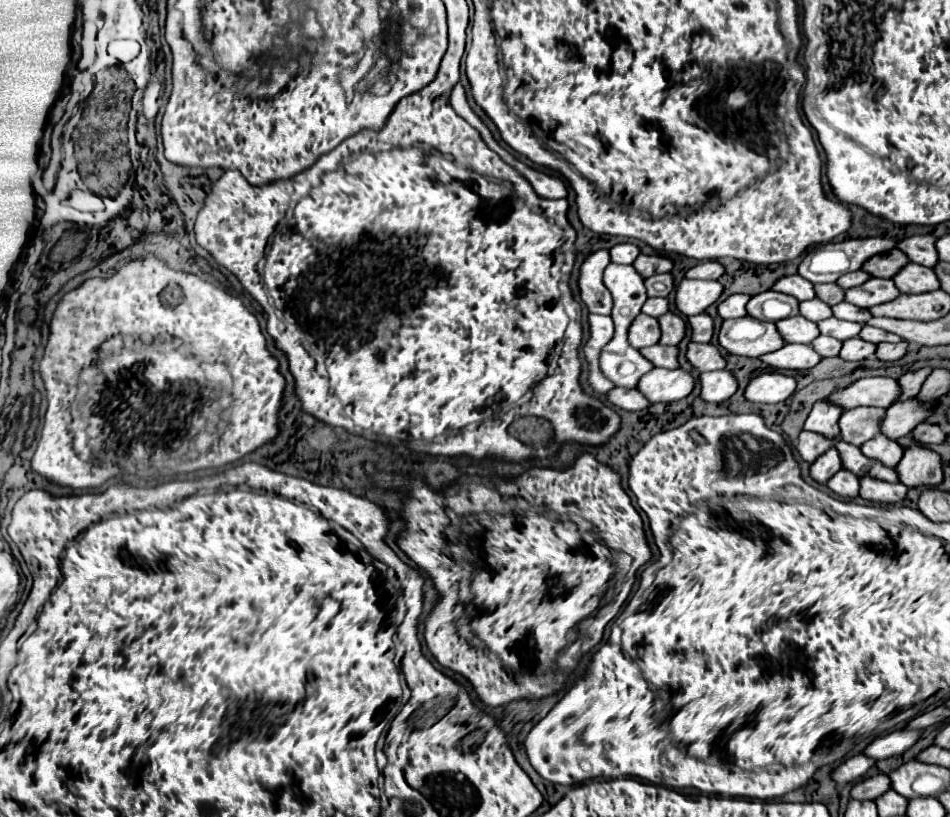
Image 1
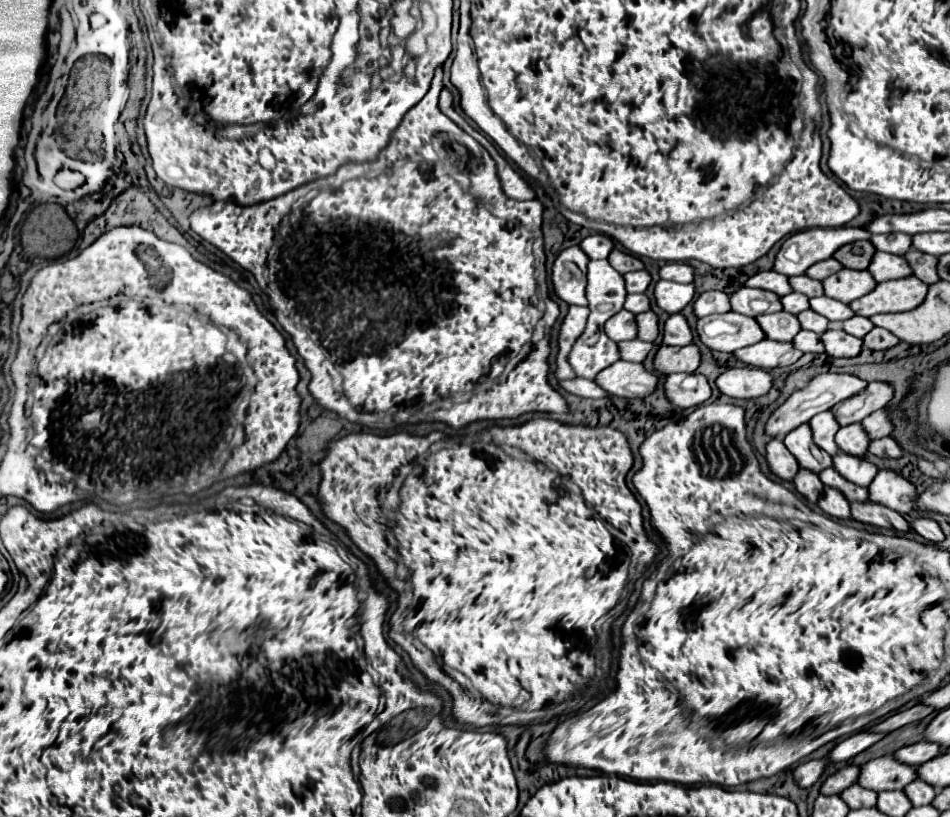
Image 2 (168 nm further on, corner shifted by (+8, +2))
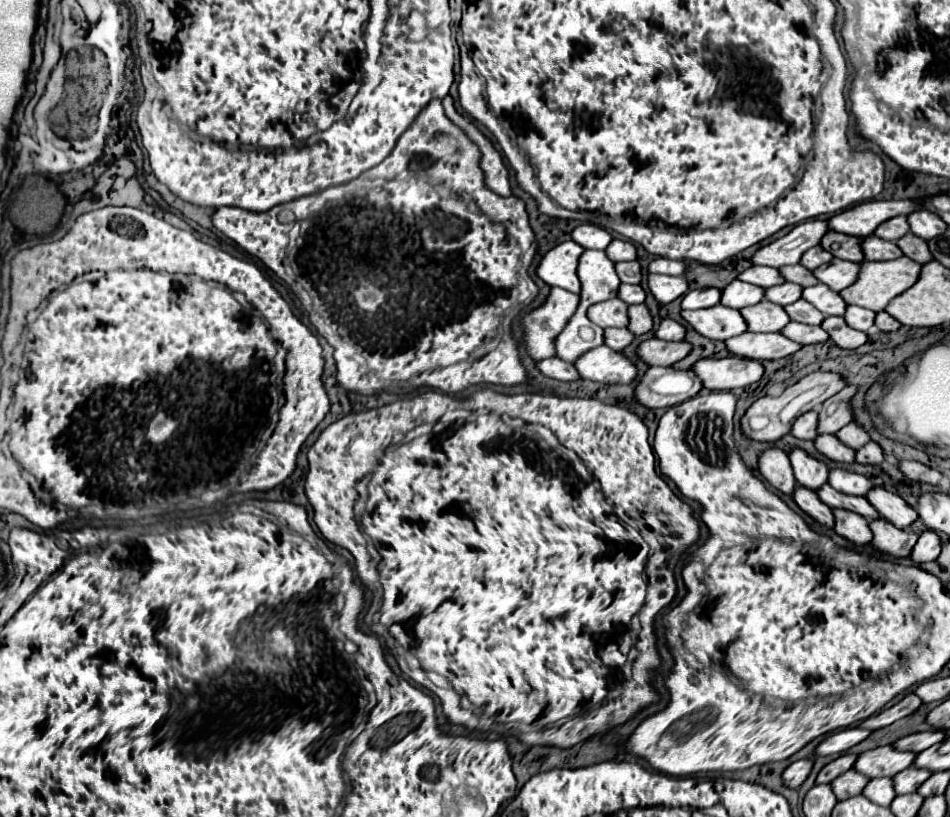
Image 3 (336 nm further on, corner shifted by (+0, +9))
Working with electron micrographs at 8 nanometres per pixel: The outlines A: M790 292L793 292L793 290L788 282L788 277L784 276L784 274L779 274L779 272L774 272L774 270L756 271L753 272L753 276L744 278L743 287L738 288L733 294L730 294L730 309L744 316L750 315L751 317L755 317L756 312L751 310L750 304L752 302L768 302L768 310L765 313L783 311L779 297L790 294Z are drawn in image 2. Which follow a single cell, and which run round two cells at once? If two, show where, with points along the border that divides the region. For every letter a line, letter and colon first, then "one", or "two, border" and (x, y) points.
A: two, border (744, 286), (767, 289), (778, 297)

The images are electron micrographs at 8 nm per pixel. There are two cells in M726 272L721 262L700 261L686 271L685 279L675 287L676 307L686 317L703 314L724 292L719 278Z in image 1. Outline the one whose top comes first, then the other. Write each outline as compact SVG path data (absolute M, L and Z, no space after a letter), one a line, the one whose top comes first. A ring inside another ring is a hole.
M714 260L700 261L691 270L686 271L685 278L700 280L719 280L726 272L726 267L721 262Z
M685 278L675 287L676 307L686 317L703 314L724 292L719 280Z

